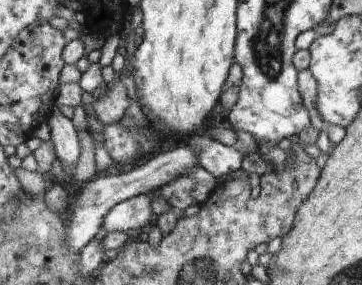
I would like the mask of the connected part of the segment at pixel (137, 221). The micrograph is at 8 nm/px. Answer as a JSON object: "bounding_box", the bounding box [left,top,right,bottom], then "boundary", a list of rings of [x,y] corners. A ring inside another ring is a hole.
{"bounding_box":[104,194,155,231],"boundary":[[[140,194],[128,201],[116,205],[104,219],[106,231],[130,231],[130,229],[147,230],[155,222],[154,209],[152,209],[152,195]]]}

